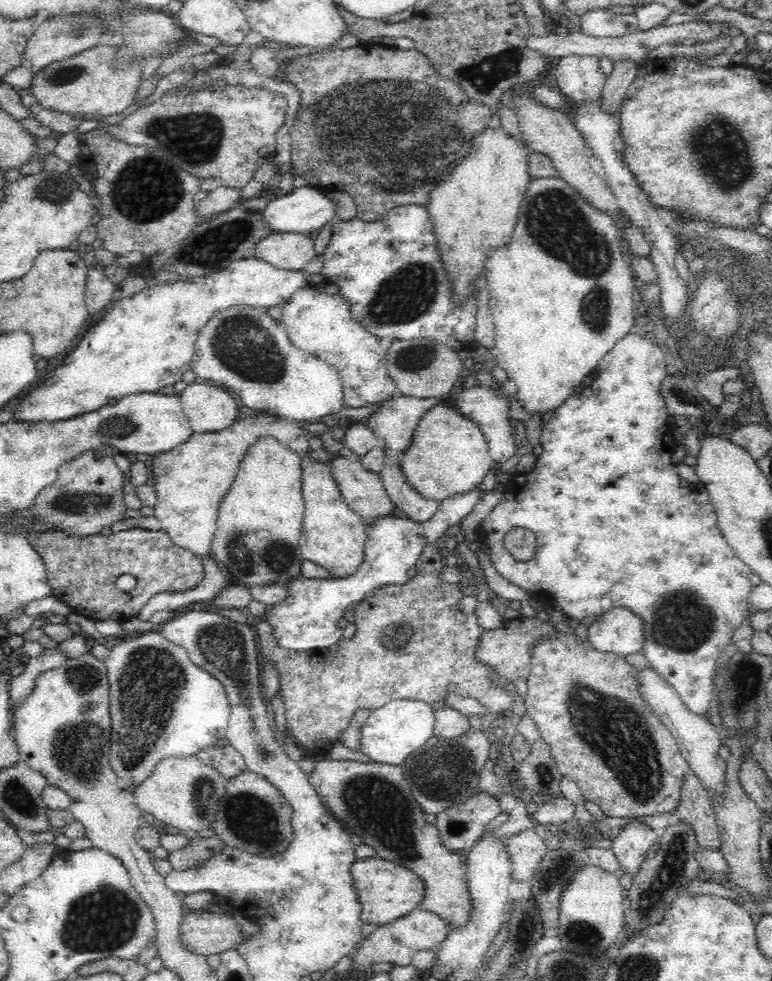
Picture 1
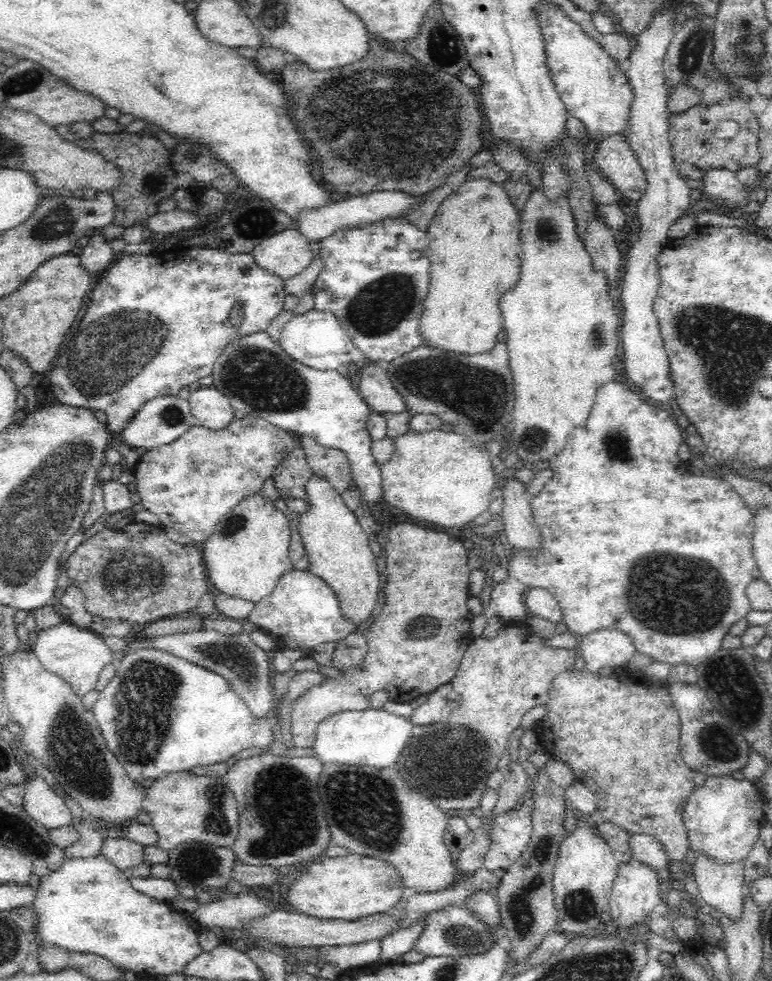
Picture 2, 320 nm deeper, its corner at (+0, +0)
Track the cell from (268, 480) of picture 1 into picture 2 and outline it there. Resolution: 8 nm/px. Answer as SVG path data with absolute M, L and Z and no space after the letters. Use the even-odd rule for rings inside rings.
M259 492L248 495L220 519L214 532L203 544L202 560L211 589L254 604L269 597L283 574L294 569L288 554L289 542L290 525L282 511L278 511L272 501L264 499Z

